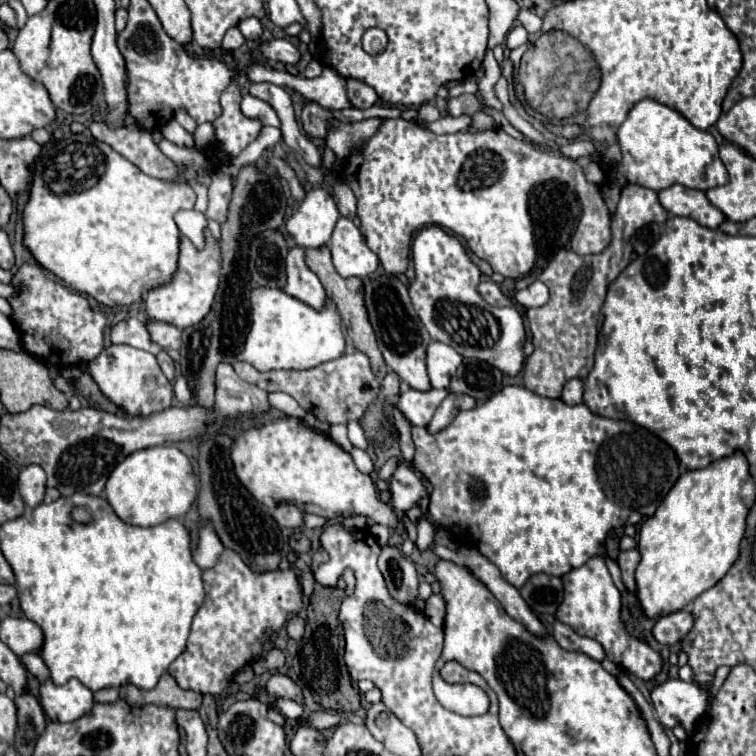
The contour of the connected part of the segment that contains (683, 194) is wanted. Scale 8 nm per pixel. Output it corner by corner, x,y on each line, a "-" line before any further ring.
674,184
658,192
658,200
662,208
674,216
688,216
706,228
718,228
724,220
724,214
714,208
702,190
692,190
682,184

